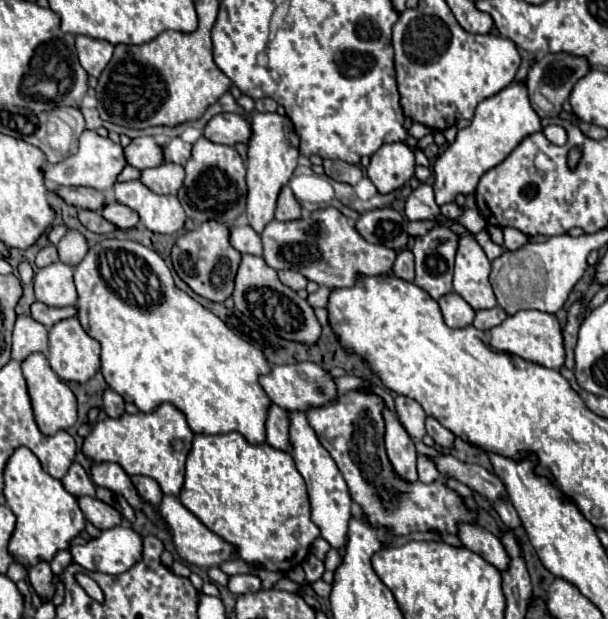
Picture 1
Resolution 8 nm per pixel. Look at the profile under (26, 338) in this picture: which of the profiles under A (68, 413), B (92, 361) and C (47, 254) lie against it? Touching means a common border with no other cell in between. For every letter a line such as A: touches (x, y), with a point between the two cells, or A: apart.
A: touches (33, 352)
B: touches (48, 341)
C: apart

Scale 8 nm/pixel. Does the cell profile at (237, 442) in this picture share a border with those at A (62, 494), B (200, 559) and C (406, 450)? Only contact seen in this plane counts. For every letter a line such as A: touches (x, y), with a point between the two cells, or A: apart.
A: apart
B: touches (207, 527)
C: apart

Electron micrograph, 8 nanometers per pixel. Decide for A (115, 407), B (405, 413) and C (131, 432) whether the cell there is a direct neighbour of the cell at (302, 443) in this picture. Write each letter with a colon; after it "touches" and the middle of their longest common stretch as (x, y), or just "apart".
A: apart
B: apart
C: apart

